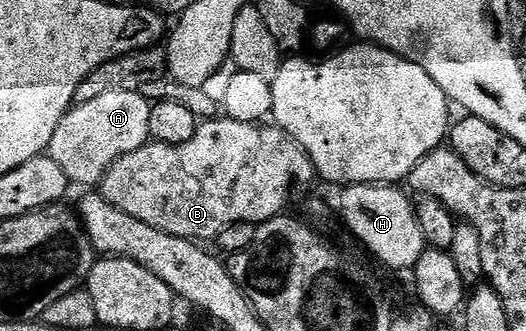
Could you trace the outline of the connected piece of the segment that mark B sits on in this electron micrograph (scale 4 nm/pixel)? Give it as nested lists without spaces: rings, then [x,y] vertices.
[[[230,117],[202,120],[195,135],[187,143],[159,145],[146,143],[139,151],[123,155],[105,172],[99,192],[119,211],[163,231],[167,235],[182,237],[194,243],[209,243],[231,223],[251,223],[259,226],[272,217],[280,217],[289,205],[293,185],[309,185],[315,181],[315,170],[311,159],[282,129],[268,124],[252,125],[232,121]]]

